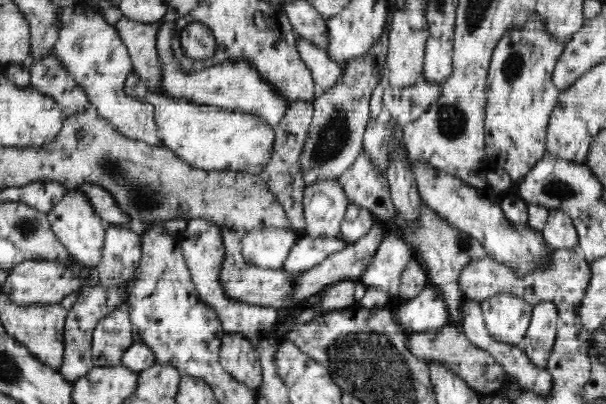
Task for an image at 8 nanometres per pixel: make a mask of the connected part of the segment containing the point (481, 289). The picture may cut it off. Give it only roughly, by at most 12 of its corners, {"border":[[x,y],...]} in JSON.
{"border":[[551,250],[522,276],[488,256],[461,271],[478,302],[503,292],[531,305],[553,302],[577,324],[590,264],[574,250]]}

